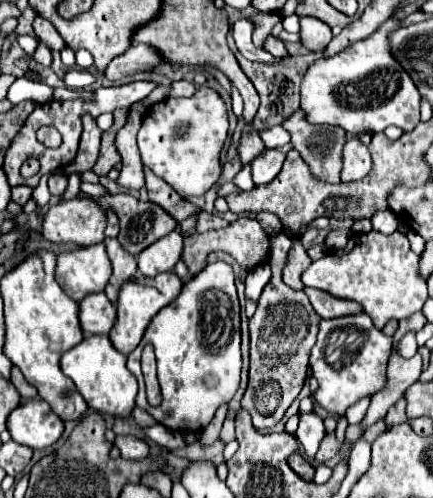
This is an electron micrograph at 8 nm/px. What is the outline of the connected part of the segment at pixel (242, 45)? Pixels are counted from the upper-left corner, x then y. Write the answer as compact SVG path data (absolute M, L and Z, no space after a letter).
M246 17L238 19L232 27L232 35L234 35L234 41L236 41L236 47L238 51L246 57L246 59L252 59L252 61L262 61L262 63L280 63L278 59L274 59L268 51L264 49L258 49L254 43L252 43L252 33L254 33L254 23Z

